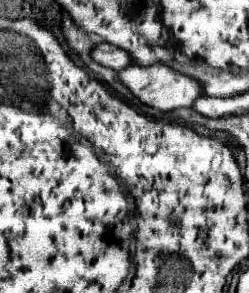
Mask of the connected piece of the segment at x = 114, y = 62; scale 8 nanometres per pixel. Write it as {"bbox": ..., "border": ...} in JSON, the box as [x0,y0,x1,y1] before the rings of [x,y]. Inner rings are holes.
{"bbox":[90,42,132,70],"border":[[[106,42],[98,44],[98,46],[92,50],[90,58],[96,60],[98,64],[106,66],[106,68],[112,68],[112,70],[122,70],[122,68],[126,68],[128,64],[132,64],[130,56],[128,56],[124,50],[120,50],[118,46],[106,44]]]}

